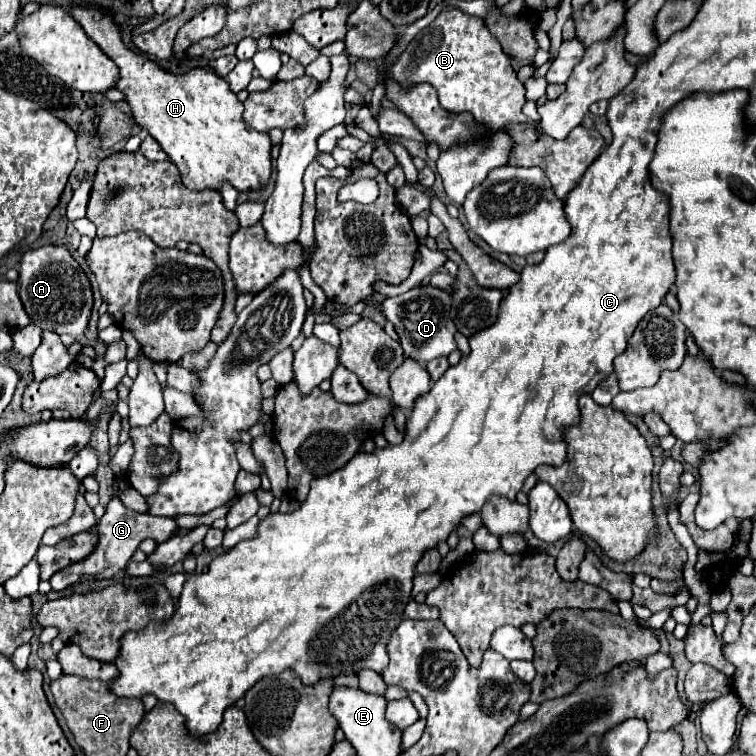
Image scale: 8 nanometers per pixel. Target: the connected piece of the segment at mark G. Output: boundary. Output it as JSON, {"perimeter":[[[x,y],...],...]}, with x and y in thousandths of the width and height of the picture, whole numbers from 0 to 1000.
{"perimeter":[[[146,656],[140,680],[130,690],[130,701],[132,701],[132,717],[130,717],[130,728],[124,728],[124,735],[119,735],[119,741],[114,741],[108,746],[95,746],[93,751],[85,751],[82,757],[77,757],[77,762],[69,762],[69,767],[66,767],[69,780],[82,783],[82,780],[87,780],[103,770],[119,767],[119,765],[138,767],[138,765],[153,762],[156,757],[161,757],[167,751],[167,746],[177,735],[177,730],[188,714],[204,712],[209,720],[214,720],[235,706],[235,693],[230,688],[214,688],[212,683],[183,680],[177,675],[169,675],[161,669],[161,664],[153,656]]]}

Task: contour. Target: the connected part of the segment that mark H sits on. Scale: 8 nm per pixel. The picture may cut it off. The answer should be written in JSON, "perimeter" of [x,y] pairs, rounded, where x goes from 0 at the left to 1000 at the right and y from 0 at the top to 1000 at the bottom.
{"perimeter":[[[98,8],[93,19],[156,87],[159,106],[153,116],[167,124],[177,159],[209,185],[220,206],[235,220],[249,251],[291,251],[294,243],[302,241],[315,254],[328,254],[347,251],[354,243],[360,228],[360,188],[352,175],[325,167],[320,156],[323,138],[315,135],[296,103],[286,101],[278,90],[254,90],[241,101],[217,95],[198,77],[175,69],[161,56],[153,29],[143,21],[127,24],[127,11]]]}

